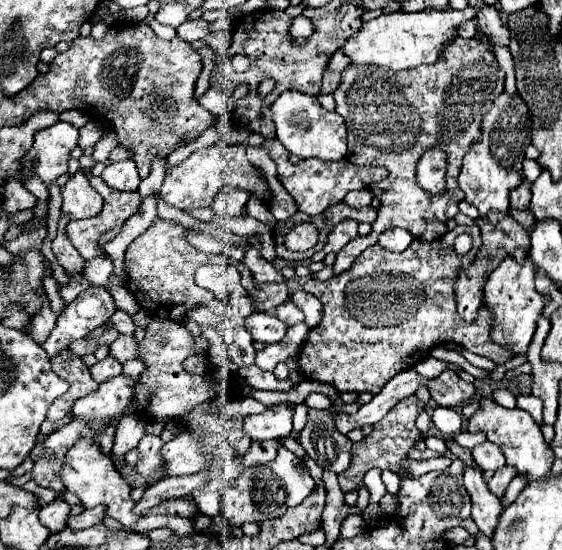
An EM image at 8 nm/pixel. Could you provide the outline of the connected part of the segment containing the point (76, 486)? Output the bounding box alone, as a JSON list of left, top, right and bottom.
[62,438,138,530]

